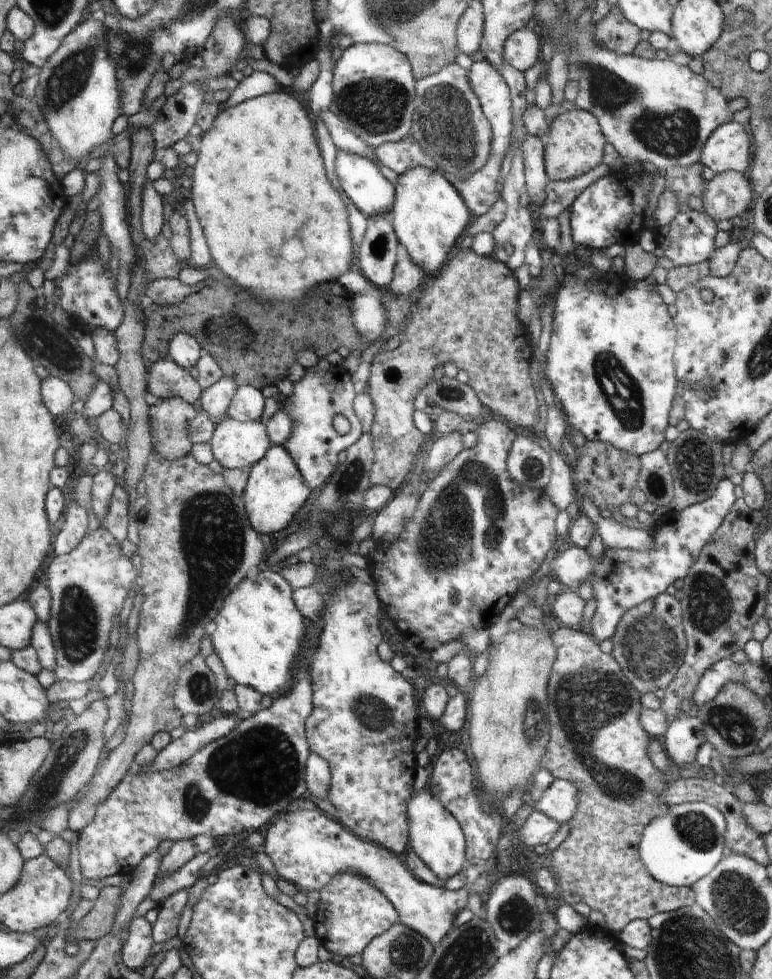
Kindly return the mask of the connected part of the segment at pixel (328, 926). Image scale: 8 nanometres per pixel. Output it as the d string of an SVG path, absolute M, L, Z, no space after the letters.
M348 870L338 874L338 878L324 886L318 894L318 908L313 918L315 937L332 954L340 954L348 959L354 954L362 954L373 938L400 922L396 907L360 872Z

